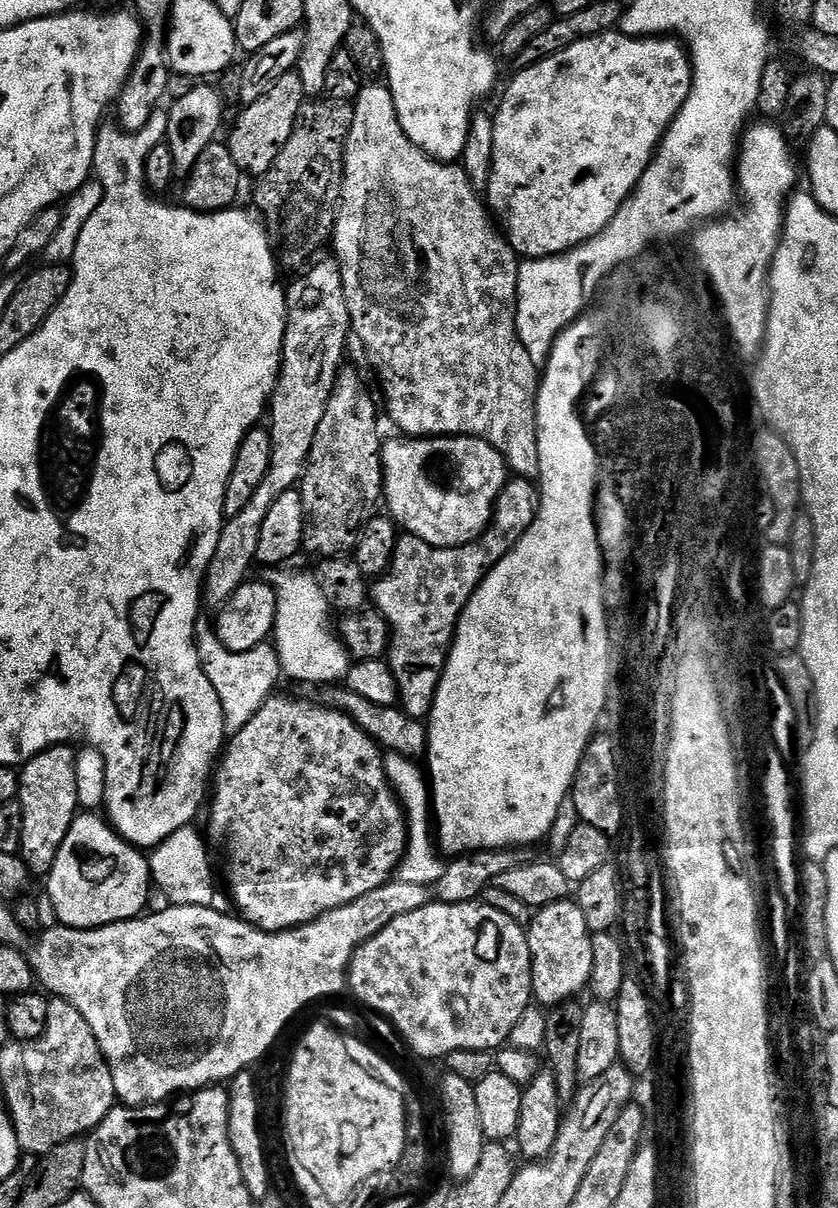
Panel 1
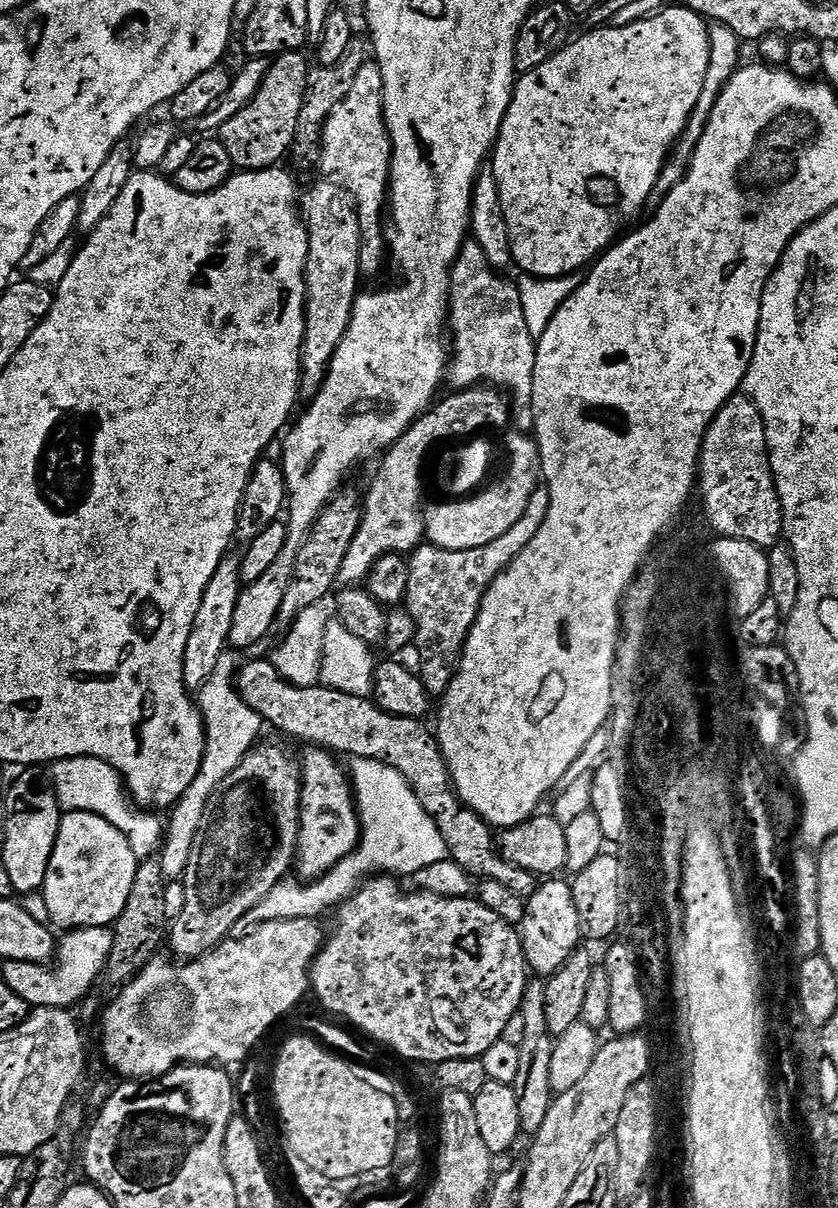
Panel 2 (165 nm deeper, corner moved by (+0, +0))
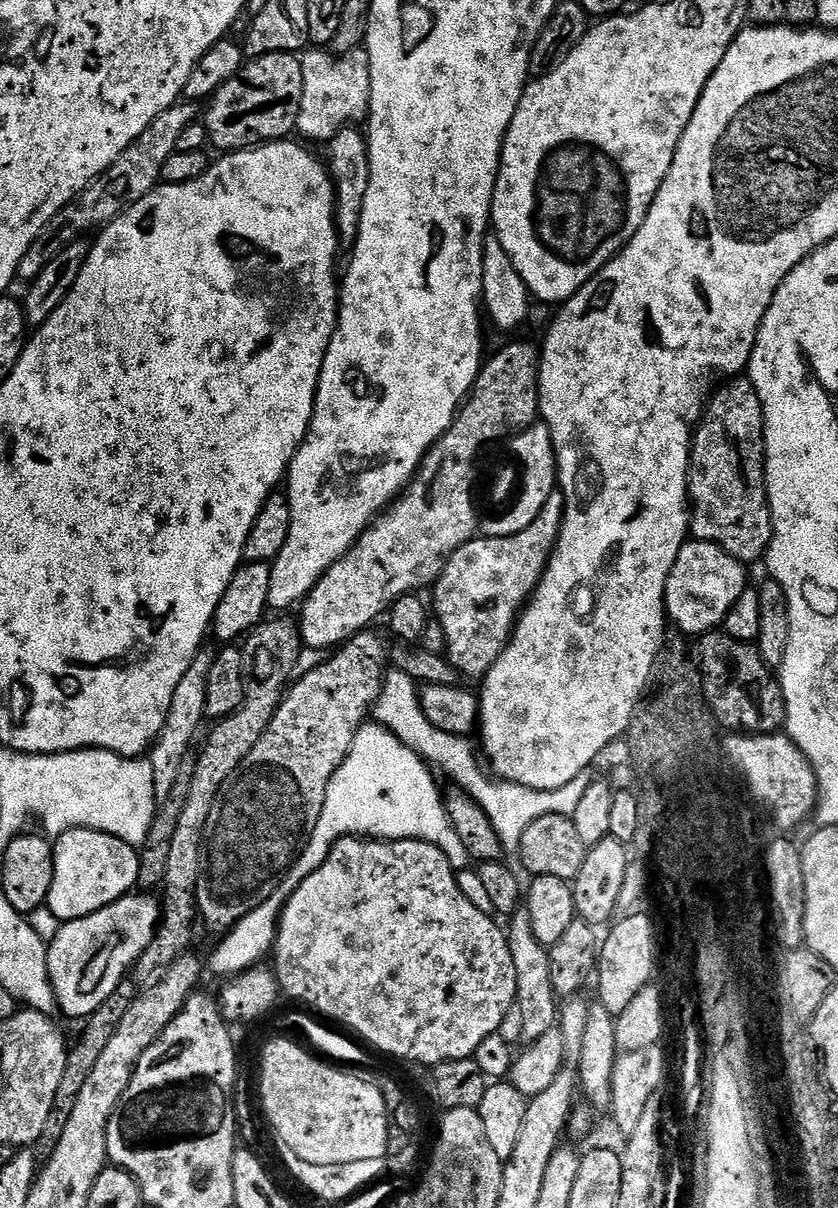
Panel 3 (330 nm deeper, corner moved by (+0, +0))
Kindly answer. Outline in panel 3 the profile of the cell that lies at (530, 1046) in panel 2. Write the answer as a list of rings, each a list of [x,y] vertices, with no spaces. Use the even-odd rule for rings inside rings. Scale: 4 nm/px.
[[[520,907],[507,921],[506,935],[510,946],[510,958],[514,958],[516,979],[516,1005],[523,1015],[522,1041],[525,1045],[538,1042],[544,1034],[550,1034],[560,1019],[560,1004],[550,982],[550,954],[548,948],[534,938],[534,926],[530,926],[527,907]]]

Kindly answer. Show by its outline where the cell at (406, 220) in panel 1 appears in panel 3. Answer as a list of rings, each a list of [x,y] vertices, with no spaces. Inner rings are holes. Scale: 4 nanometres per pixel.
[[[361,46],[350,50],[345,56],[337,56],[328,50],[308,50],[300,56],[300,65],[302,66],[302,106],[298,110],[296,132],[304,135],[305,141],[327,142],[334,138],[338,130],[367,121],[372,97],[367,47]]]

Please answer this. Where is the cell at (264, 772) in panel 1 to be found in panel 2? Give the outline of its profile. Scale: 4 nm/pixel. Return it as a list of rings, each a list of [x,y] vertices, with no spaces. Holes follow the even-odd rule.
[[[308,746],[302,755],[302,787],[300,789],[300,837],[296,847],[294,872],[301,881],[311,882],[325,876],[331,868],[338,866],[347,856],[351,856],[360,844],[362,825],[360,810],[356,806],[356,793],[352,787],[352,777],[347,767],[339,764],[332,752],[321,746]]]

